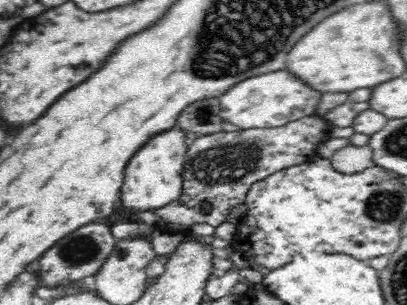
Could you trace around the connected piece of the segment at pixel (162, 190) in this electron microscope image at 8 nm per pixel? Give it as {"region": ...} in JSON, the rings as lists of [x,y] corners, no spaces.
{"region":[[[172,129],[158,139],[151,139],[141,151],[134,155],[126,167],[120,203],[134,220],[137,214],[154,212],[176,201],[183,191],[183,171],[186,163],[186,134],[181,129]]]}

